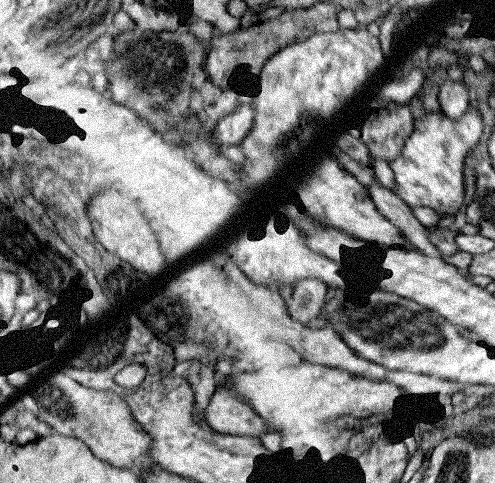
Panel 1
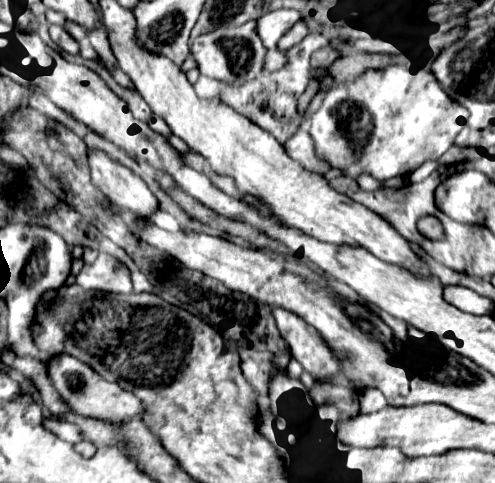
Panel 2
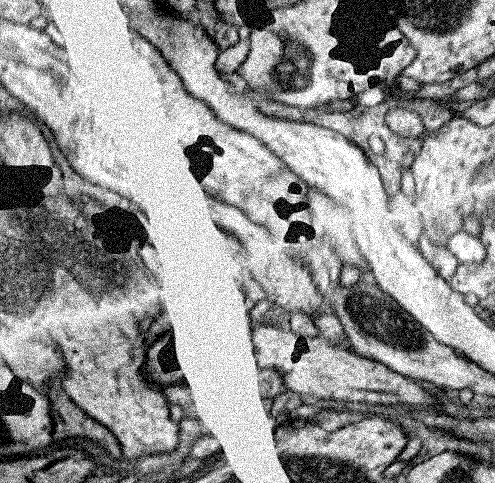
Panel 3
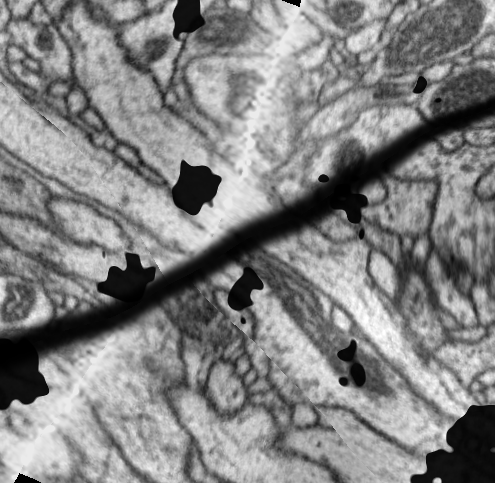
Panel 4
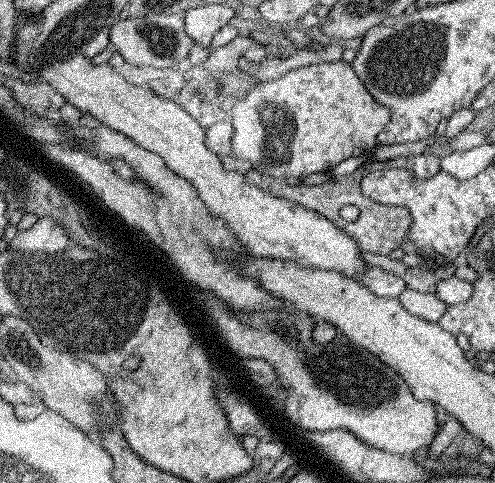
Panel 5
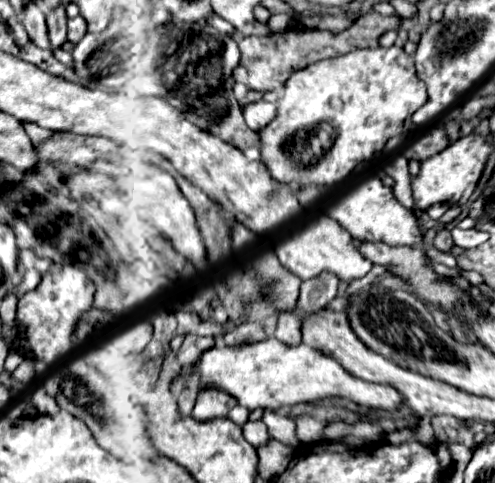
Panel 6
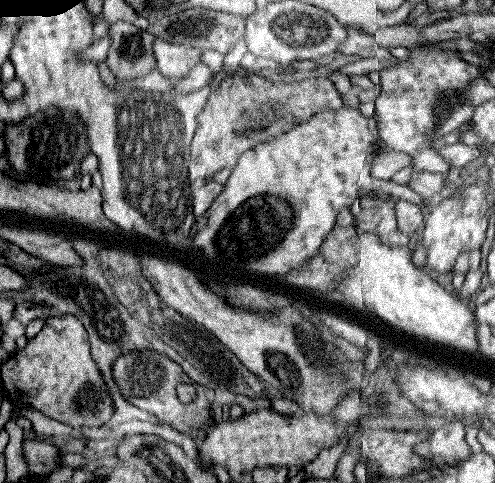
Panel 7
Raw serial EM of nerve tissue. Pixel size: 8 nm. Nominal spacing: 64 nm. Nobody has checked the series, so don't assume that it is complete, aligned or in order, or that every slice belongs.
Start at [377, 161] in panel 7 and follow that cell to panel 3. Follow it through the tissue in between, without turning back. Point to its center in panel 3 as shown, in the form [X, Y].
[373, 97]

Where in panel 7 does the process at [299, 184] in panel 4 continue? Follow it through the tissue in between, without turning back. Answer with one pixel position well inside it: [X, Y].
[204, 197]

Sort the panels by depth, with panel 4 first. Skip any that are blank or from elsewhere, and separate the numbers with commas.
4, 2, 5, 3, 1, 6, 7

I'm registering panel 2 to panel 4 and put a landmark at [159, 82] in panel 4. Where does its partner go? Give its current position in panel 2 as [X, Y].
[180, 62]

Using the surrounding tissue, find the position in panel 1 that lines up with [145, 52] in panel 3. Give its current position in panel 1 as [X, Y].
[139, 129]

